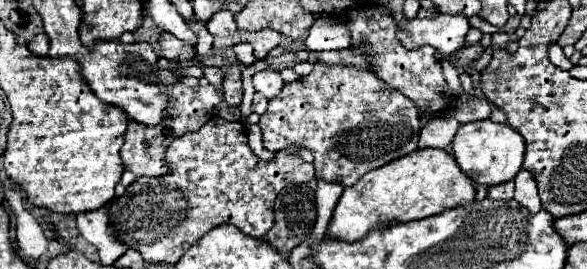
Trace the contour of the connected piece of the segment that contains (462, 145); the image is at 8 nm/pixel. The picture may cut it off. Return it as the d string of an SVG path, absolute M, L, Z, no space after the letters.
M490 119L474 121L458 127L458 133L452 141L454 159L460 165L460 169L474 181L484 185L500 185L506 181L512 181L516 173L522 169L524 161L524 139L522 135L504 123L494 123Z

